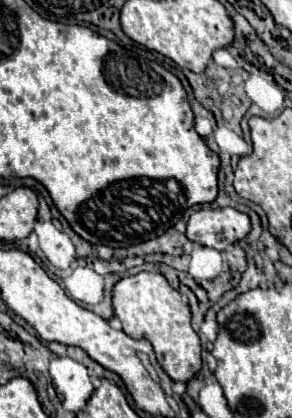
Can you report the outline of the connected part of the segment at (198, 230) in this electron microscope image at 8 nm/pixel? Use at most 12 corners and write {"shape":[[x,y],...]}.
{"shape":[[234,208],[196,210],[186,228],[192,242],[226,250],[252,230]]}

